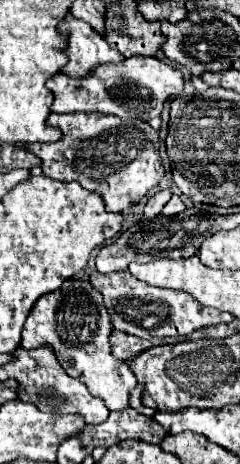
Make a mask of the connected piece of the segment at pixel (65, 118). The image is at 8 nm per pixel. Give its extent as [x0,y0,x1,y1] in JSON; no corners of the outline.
[19,112,163,212]

